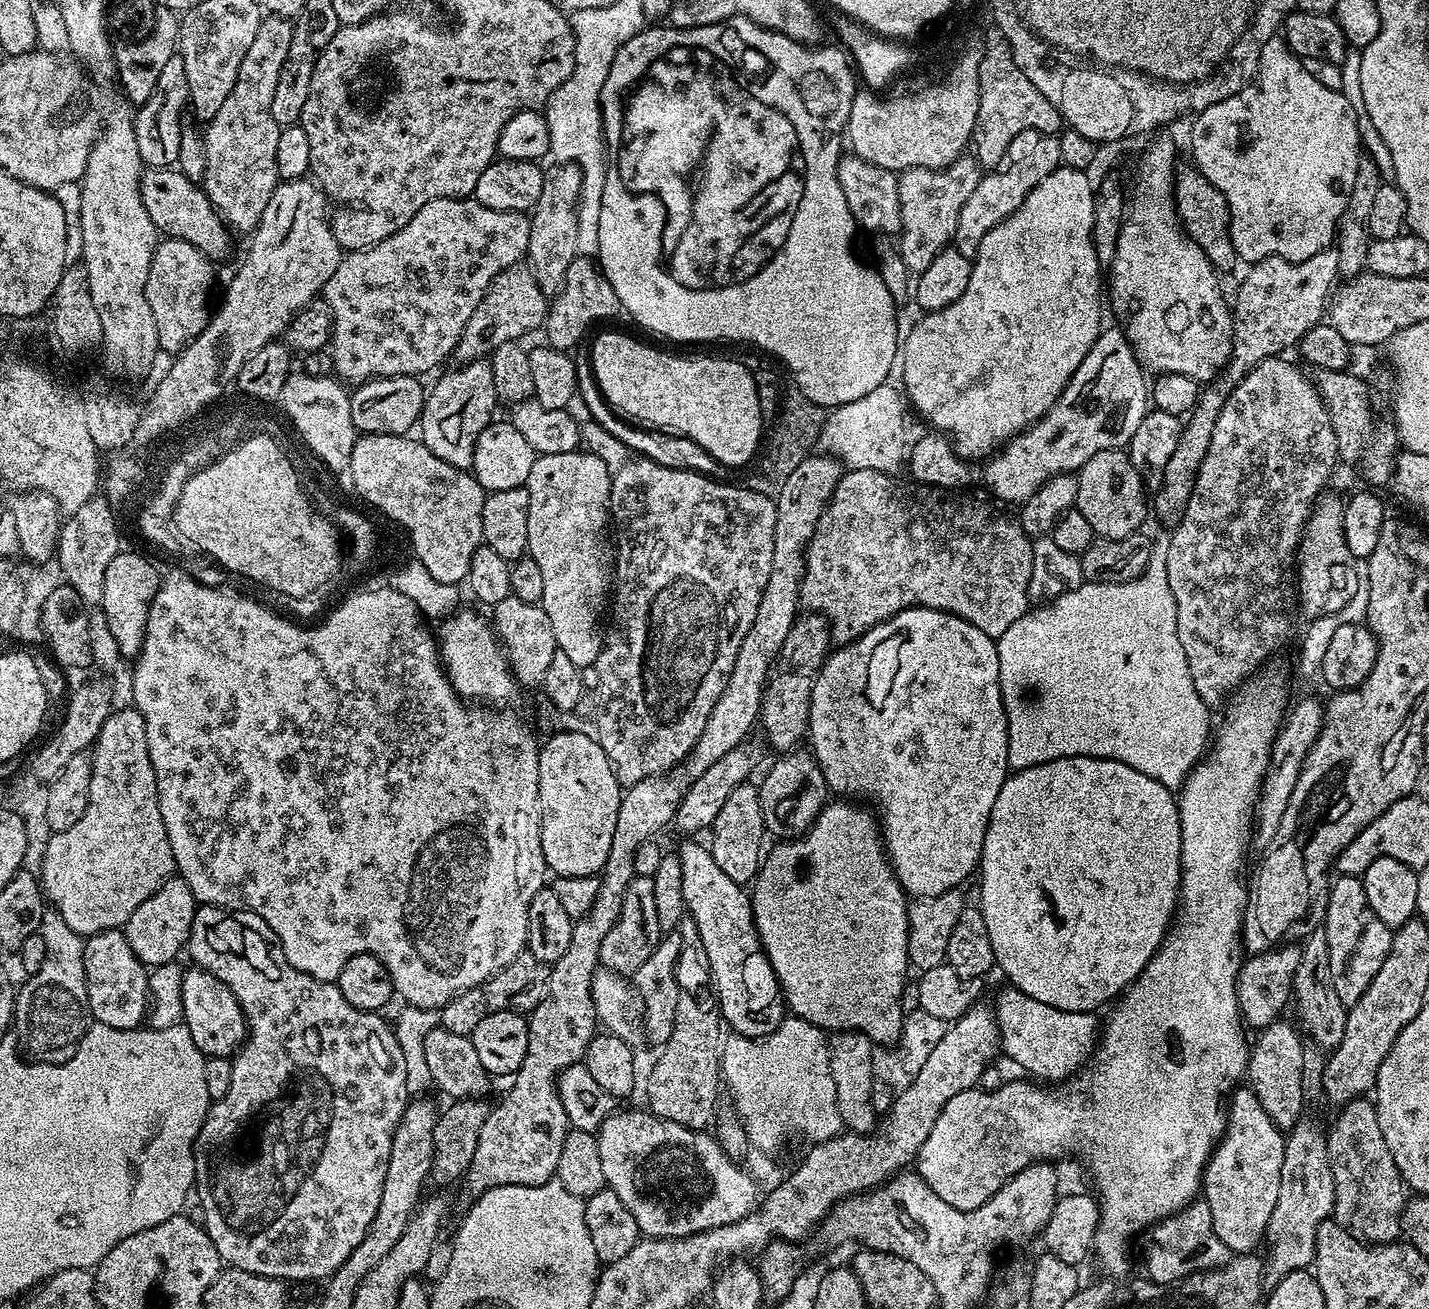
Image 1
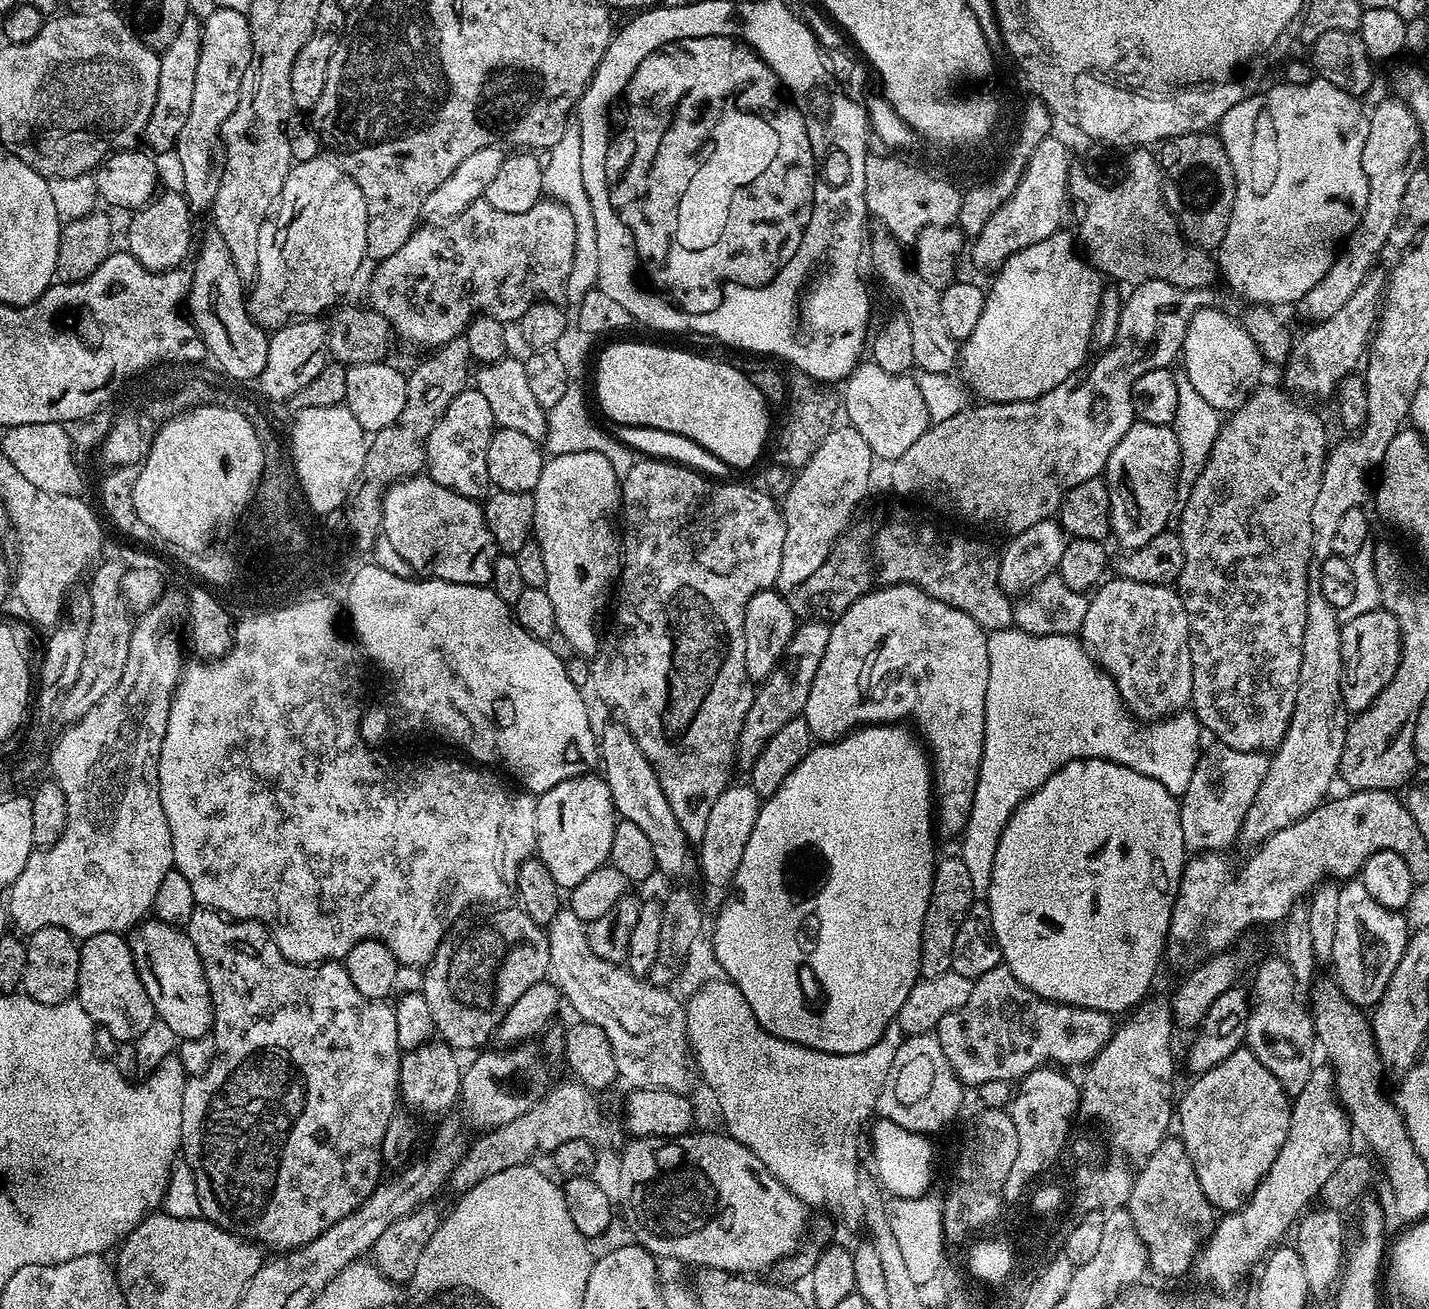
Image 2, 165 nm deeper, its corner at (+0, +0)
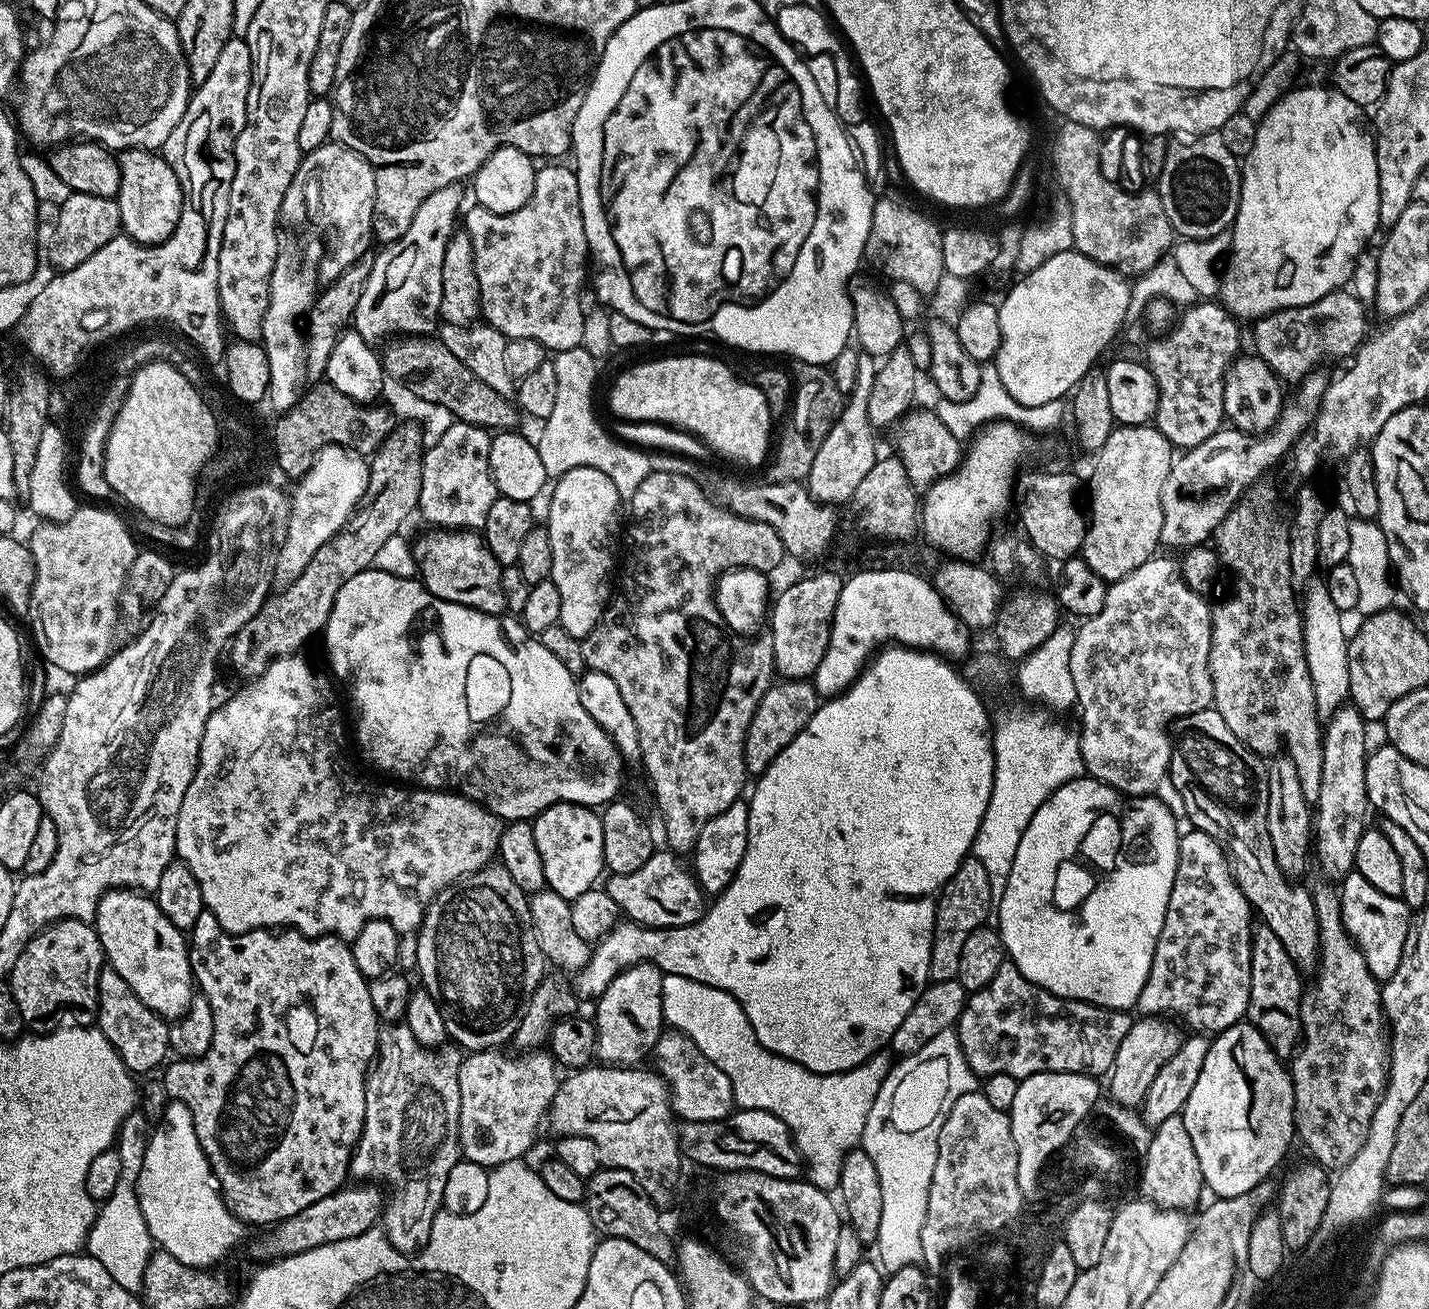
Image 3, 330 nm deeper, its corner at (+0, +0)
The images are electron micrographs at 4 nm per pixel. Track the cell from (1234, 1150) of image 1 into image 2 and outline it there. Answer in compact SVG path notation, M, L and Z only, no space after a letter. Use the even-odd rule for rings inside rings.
M1244 1046L1230 1054L1230 1058L1218 1062L1218 1066L1199 1073L1193 1080L1196 1081L1189 1086L1184 1101L1181 1104L1179 1101L1178 1104L1178 1136L1192 1159L1198 1182L1202 1186L1202 1194L1206 1194L1213 1209L1224 1214L1235 1212L1259 1186L1274 1158L1278 1158L1282 1142L1286 1142L1292 1113L1290 1097L1278 1078L1274 1078L1274 1074L1270 1074L1270 1070L1266 1070L1266 1066L1262 1066L1262 1062L1258 1062L1258 1058L1254 1058L1254 1054Z

